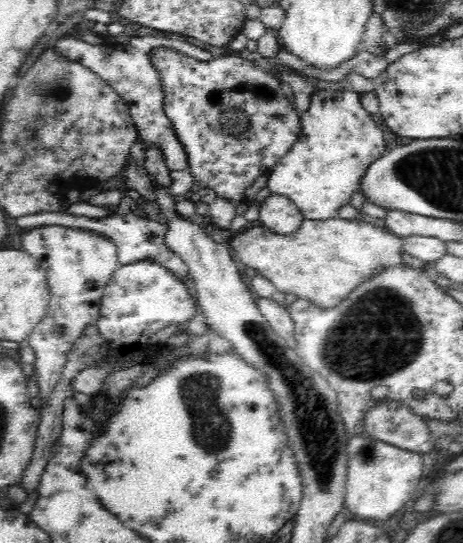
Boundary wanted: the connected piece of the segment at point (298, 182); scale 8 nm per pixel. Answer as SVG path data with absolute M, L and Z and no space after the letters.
M316 81L314 97L308 111L300 113L302 131L298 142L270 168L267 187L271 193L290 198L305 219L326 221L336 219L339 209L350 205L352 195L359 190L359 183L366 168L386 151L383 131L378 127L379 120L362 106L360 95L352 91L336 91L334 83Z

